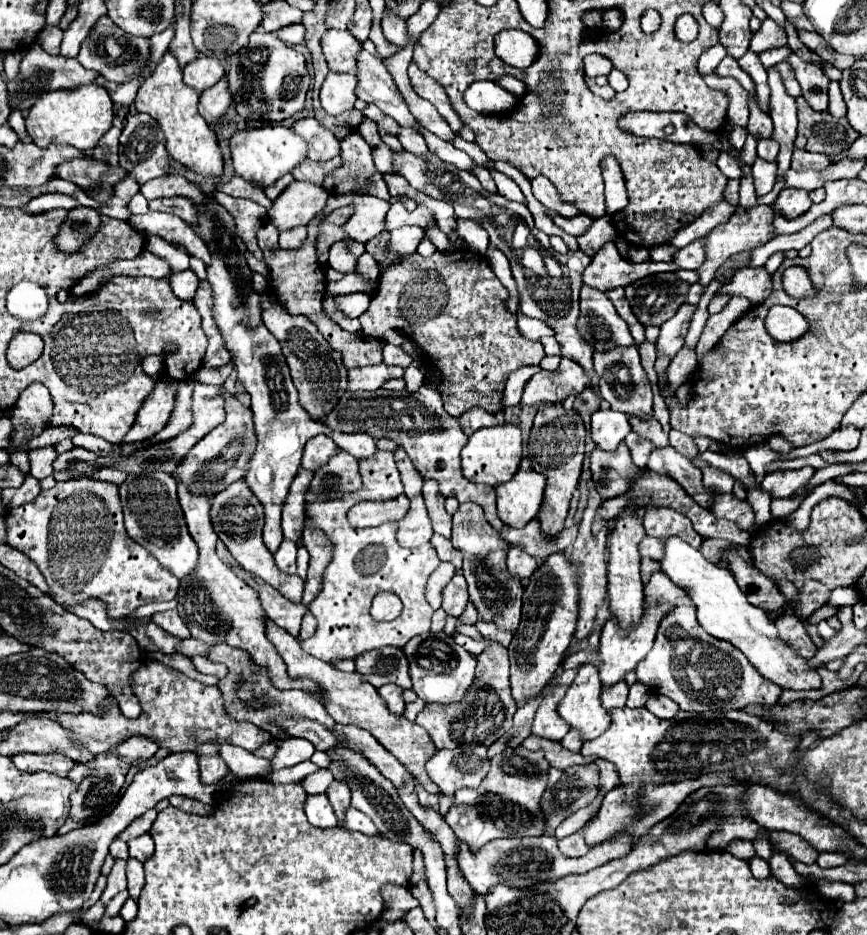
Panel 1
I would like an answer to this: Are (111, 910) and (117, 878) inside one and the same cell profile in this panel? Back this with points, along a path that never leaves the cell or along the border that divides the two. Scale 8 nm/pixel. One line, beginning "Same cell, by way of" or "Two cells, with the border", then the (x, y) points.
Two cells, with the border (106, 907), (109, 905), (109, 902), (111, 902), (111, 900), (113, 900), (113, 898), (117, 896), (117, 894), (127, 891)

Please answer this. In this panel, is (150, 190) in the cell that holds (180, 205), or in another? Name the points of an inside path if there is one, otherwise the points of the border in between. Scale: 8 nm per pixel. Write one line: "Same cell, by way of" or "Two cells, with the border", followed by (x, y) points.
Two cells, with the border (148, 201), (173, 196), (186, 196), (187, 198), (190, 198), (195, 204)

